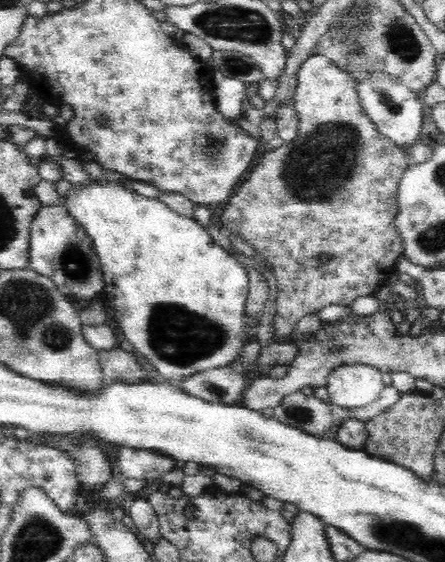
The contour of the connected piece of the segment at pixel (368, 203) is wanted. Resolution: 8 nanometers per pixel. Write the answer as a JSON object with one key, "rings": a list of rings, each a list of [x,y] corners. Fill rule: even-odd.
{"rings":[[[313,53],[299,67],[297,87],[292,98],[292,107],[296,109],[299,118],[298,137],[294,142],[283,144],[278,149],[271,149],[259,159],[258,164],[252,169],[248,178],[240,184],[240,187],[222,204],[222,223],[224,229],[240,237],[246,243],[250,243],[256,250],[258,260],[263,260],[273,270],[276,277],[277,293],[274,313],[274,329],[277,341],[289,340],[289,335],[297,329],[298,321],[306,315],[318,314],[326,305],[351,306],[357,297],[362,295],[374,295],[383,286],[384,281],[393,273],[395,259],[403,254],[401,237],[397,234],[394,219],[398,215],[397,191],[406,168],[410,164],[407,153],[396,143],[386,138],[376,124],[364,114],[364,108],[358,98],[358,82],[353,75],[340,69],[334,61],[325,55]],[[322,255],[329,255],[327,260],[322,260]]]}

